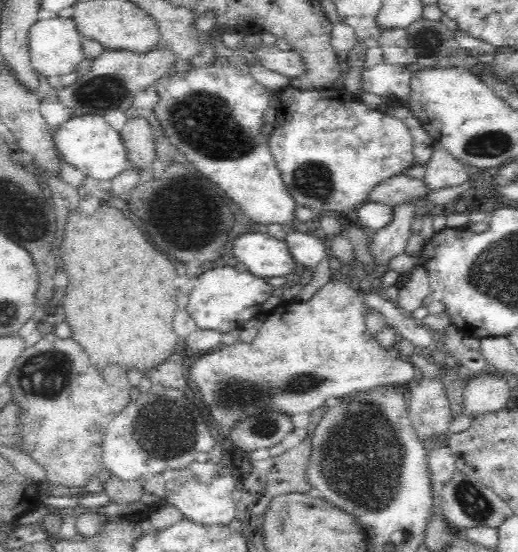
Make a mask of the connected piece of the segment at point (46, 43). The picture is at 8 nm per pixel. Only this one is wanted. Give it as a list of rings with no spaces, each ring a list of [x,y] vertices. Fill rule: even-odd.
[[[57,16],[56,18],[38,20],[35,25],[31,26],[29,35],[31,65],[36,73],[53,77],[53,75],[67,75],[67,73],[77,72],[77,65],[85,58],[81,36],[82,33],[73,17]]]

